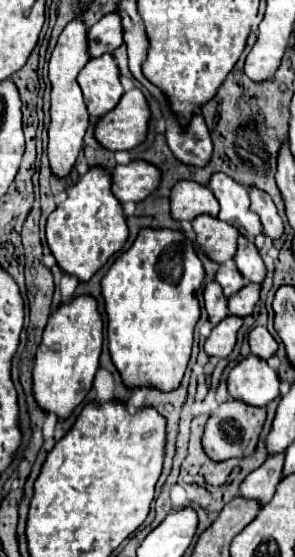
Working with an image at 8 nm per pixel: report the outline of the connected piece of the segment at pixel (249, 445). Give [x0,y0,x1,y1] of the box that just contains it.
[204,401,266,461]

